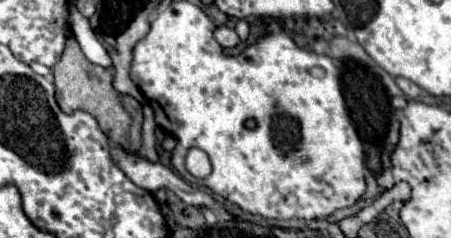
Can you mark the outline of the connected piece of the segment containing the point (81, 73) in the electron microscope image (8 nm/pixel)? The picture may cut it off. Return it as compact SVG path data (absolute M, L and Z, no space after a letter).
M69 37L59 63L53 67L53 73L55 73L57 103L59 103L59 107L63 107L63 111L83 109L83 111L91 113L97 119L103 133L113 143L117 143L129 151L139 151L141 123L143 123L143 111L141 111L139 101L129 95L117 93L111 85L111 73L99 65L89 63L75 37Z

